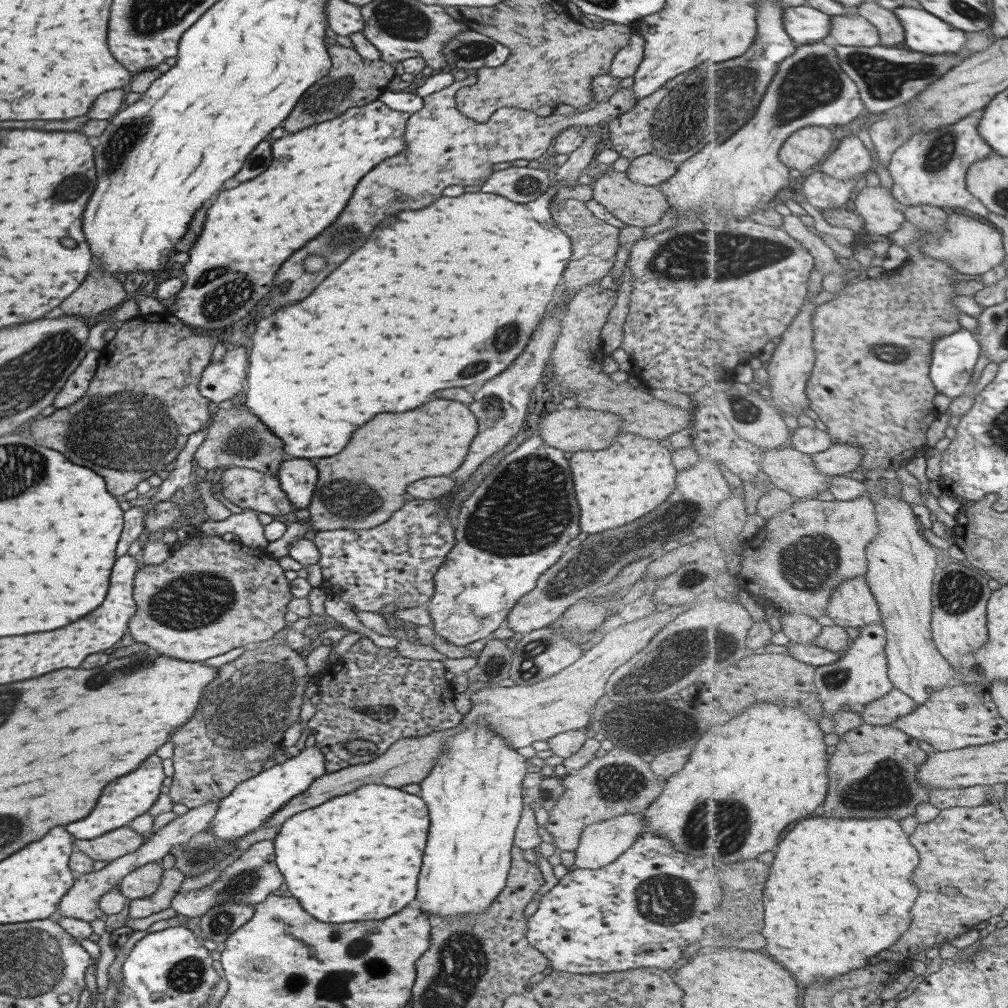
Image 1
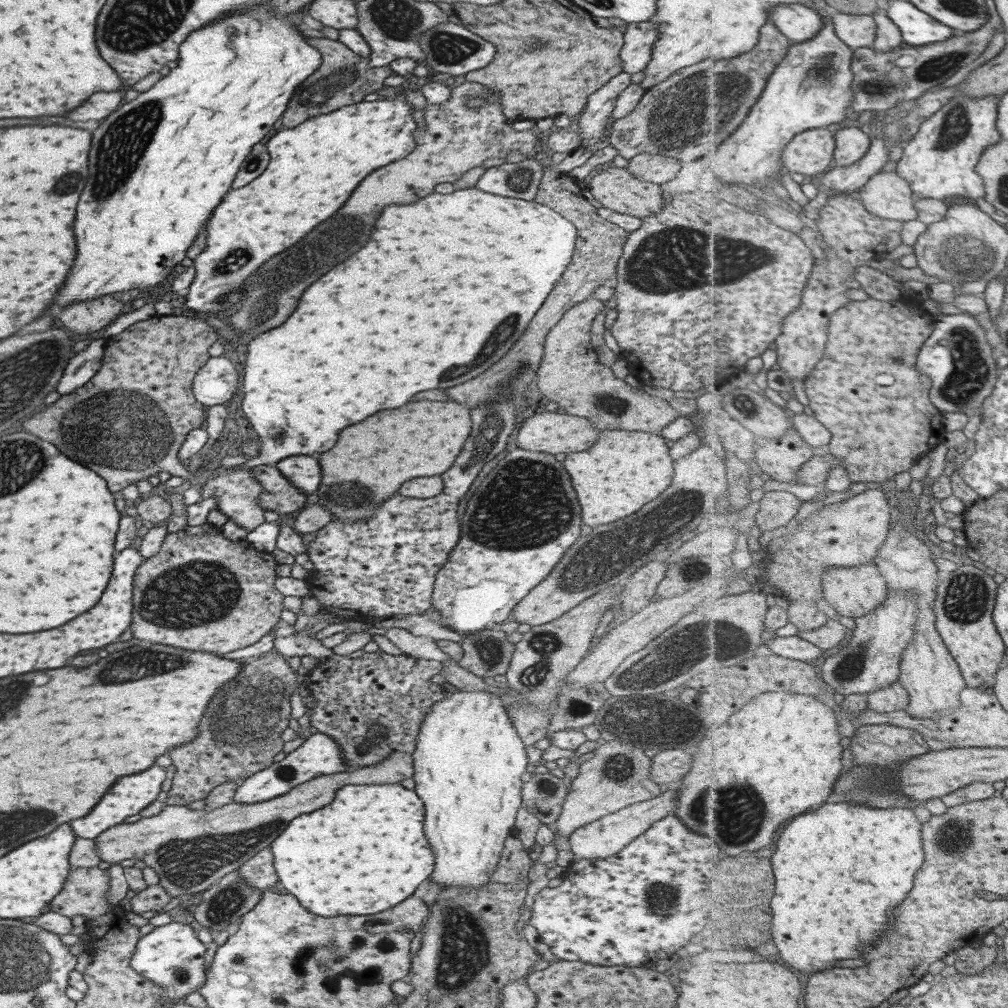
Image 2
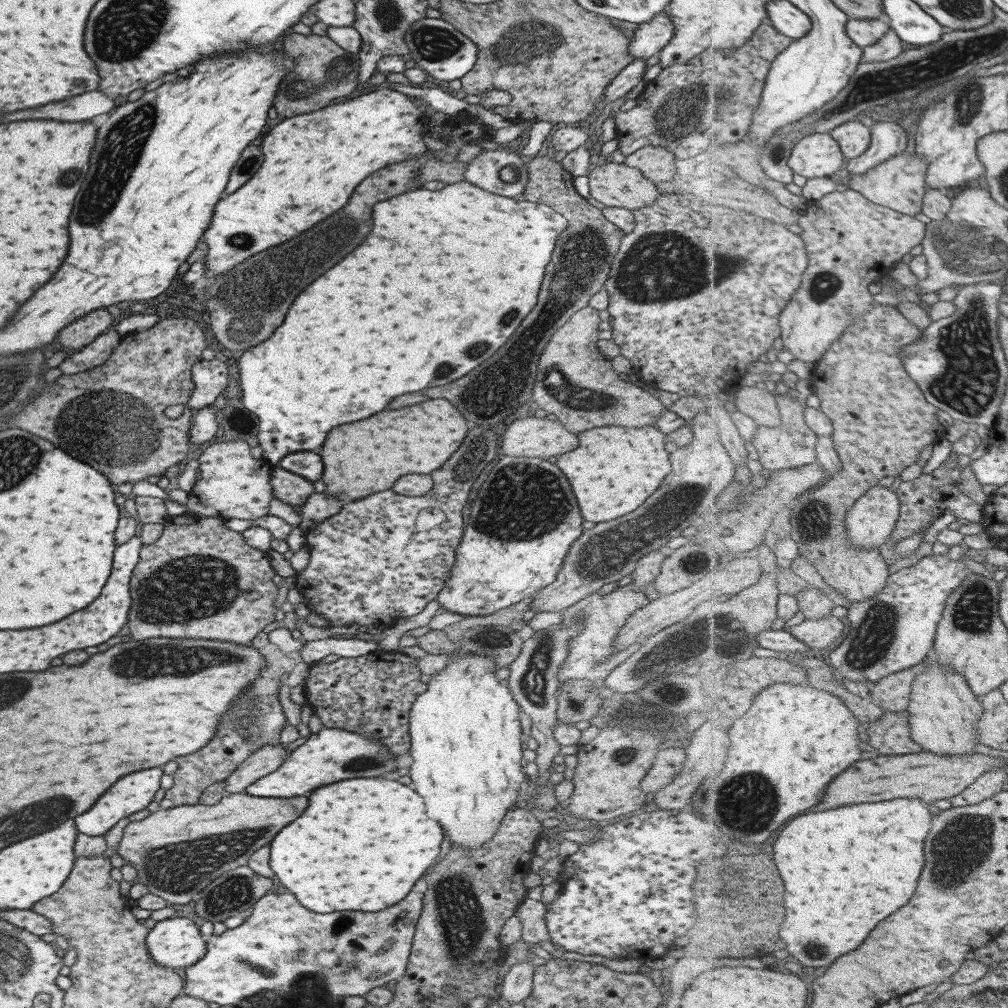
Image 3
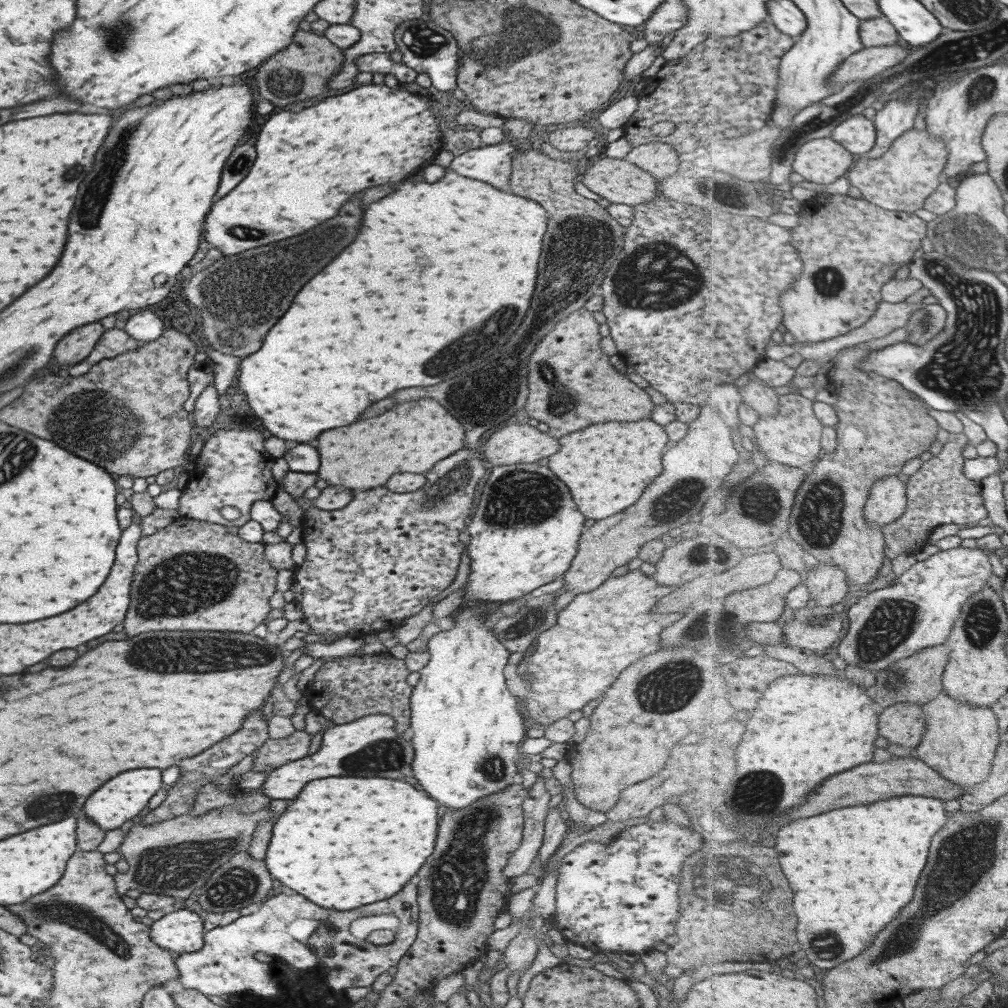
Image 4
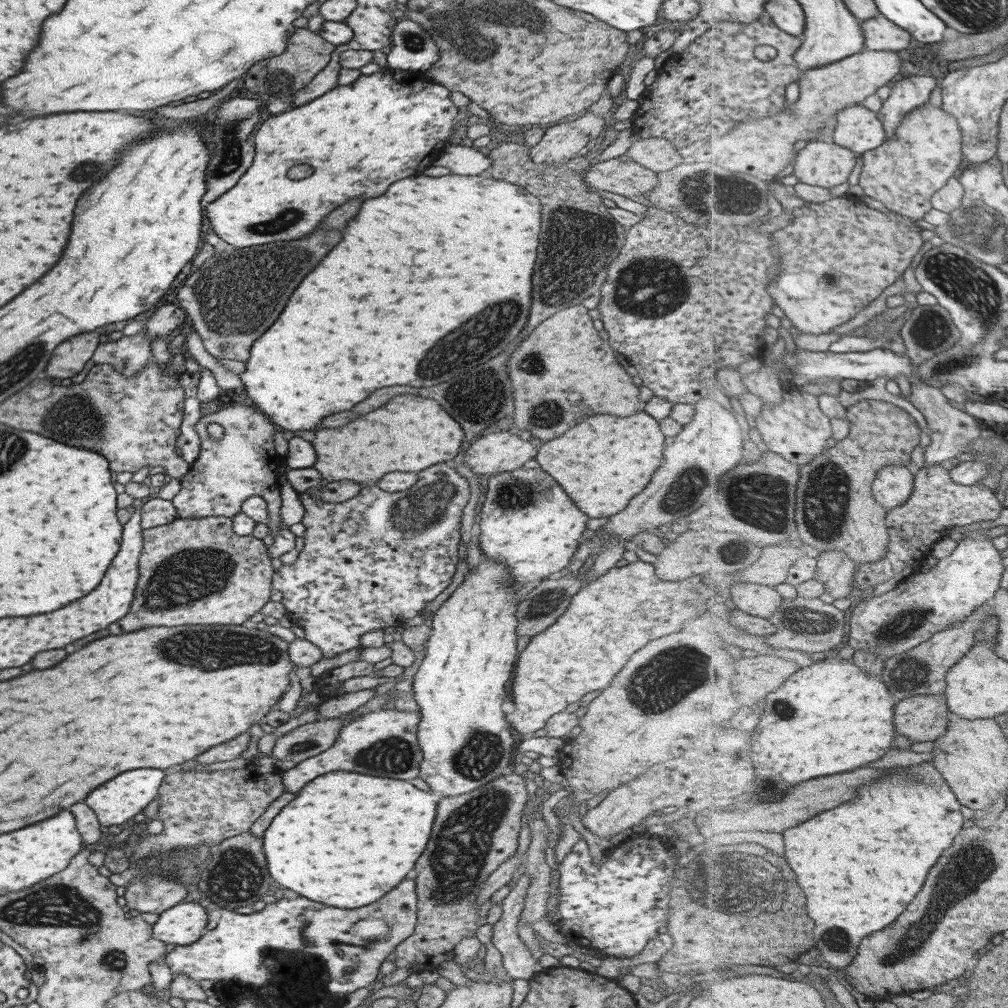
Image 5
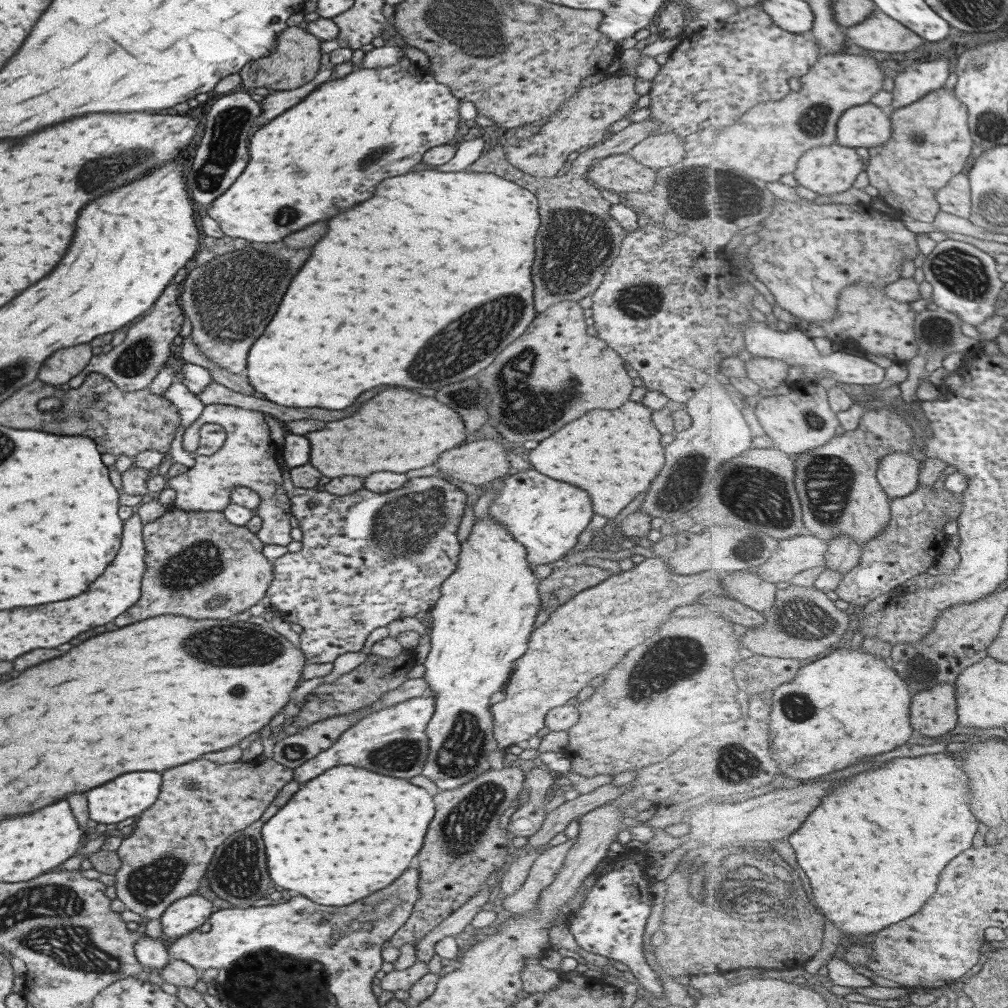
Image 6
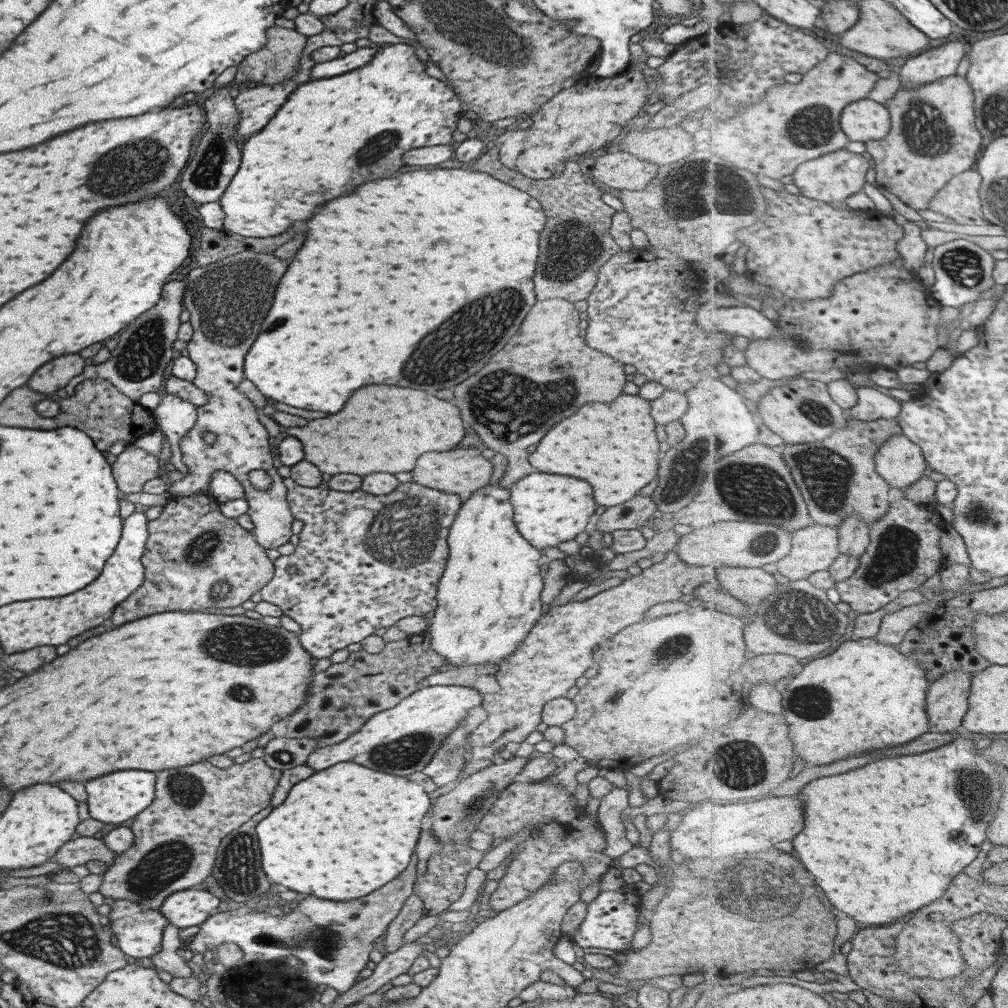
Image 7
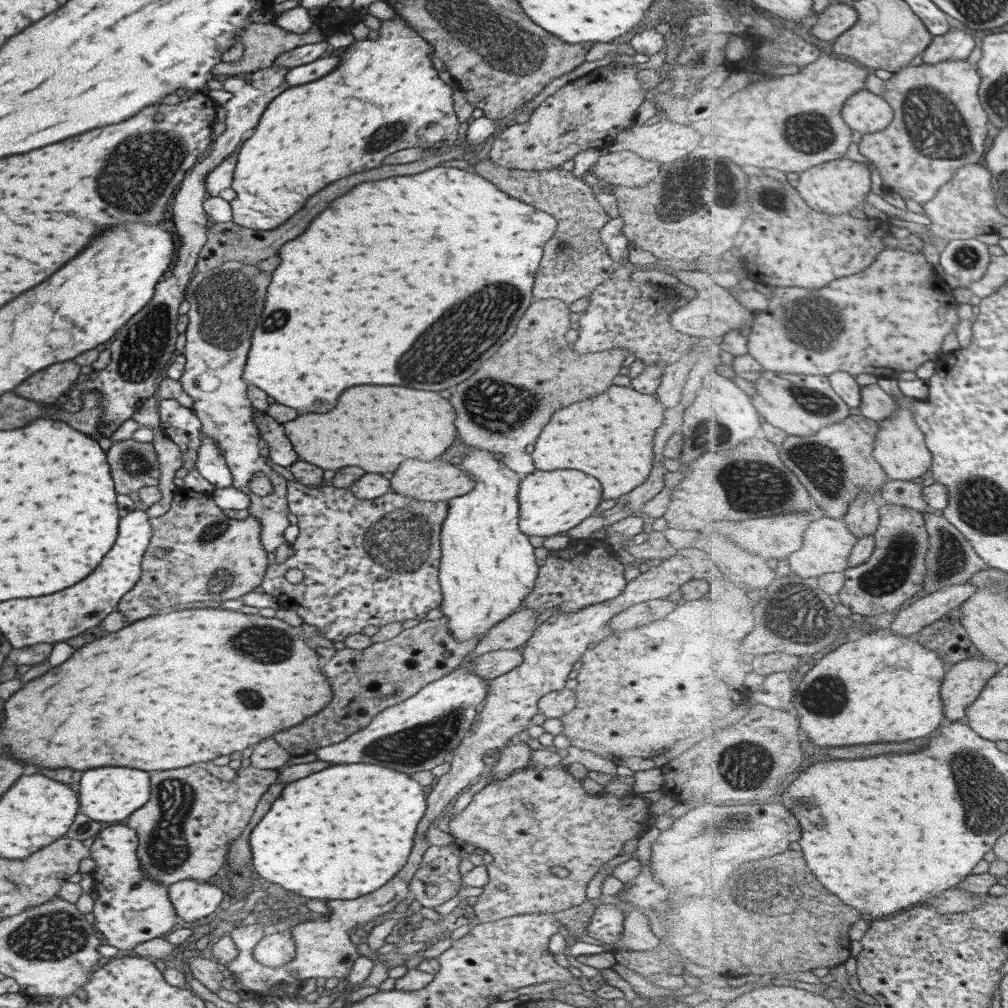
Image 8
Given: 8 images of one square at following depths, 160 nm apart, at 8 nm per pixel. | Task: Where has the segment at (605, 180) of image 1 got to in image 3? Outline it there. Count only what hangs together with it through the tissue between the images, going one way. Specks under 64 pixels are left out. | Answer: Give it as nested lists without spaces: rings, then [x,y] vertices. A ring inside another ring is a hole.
[[[610,160],[599,163],[586,176],[590,197],[606,207],[639,210],[649,207],[659,196],[653,182],[636,168],[623,163],[612,163]]]

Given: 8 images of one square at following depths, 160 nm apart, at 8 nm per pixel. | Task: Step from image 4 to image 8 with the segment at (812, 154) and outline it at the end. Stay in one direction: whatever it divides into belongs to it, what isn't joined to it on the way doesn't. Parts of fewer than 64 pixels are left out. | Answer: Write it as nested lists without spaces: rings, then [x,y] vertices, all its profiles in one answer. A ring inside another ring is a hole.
[[[843,157],[839,160],[818,164],[800,173],[794,185],[806,203],[815,211],[826,213],[829,216],[848,215],[851,210],[860,208],[865,203],[865,198],[869,196],[871,170],[865,163]]]

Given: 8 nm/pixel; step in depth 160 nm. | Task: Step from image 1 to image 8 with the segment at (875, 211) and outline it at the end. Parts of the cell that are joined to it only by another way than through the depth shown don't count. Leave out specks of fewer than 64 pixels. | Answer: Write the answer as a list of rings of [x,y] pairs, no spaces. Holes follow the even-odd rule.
[[[947,60],[939,64],[922,64],[901,69],[885,81],[882,97],[894,108],[894,119],[883,130],[864,134],[859,142],[859,152],[869,159],[879,170],[884,186],[909,198],[918,204],[933,200],[942,184],[949,182],[951,176],[965,164],[982,162],[987,154],[989,136],[989,117],[981,104],[980,87],[983,77],[977,64],[969,60]],[[957,108],[961,110],[967,124],[959,124]]]

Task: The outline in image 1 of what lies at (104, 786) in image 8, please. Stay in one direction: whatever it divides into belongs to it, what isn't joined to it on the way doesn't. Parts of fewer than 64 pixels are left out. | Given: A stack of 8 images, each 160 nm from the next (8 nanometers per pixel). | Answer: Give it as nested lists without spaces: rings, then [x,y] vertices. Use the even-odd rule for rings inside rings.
[[[149,756],[135,772],[121,776],[119,780],[107,784],[101,792],[101,798],[97,800],[95,808],[89,812],[89,816],[85,816],[83,820],[77,820],[73,824],[67,824],[65,830],[79,840],[91,840],[101,836],[109,831],[114,831],[116,828],[125,826],[130,820],[136,816],[145,814],[151,805],[160,795],[161,781],[165,778],[161,768],[161,758],[157,756]]]

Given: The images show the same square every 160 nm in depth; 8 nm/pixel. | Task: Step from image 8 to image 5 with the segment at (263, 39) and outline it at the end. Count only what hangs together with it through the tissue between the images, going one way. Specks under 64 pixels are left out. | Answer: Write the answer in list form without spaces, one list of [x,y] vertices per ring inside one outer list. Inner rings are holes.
[[[296,28],[286,40],[284,52],[278,56],[252,64],[243,76],[244,88],[262,96],[270,94],[284,103],[293,100],[293,92],[303,88],[329,62],[334,45],[329,44],[307,28]]]

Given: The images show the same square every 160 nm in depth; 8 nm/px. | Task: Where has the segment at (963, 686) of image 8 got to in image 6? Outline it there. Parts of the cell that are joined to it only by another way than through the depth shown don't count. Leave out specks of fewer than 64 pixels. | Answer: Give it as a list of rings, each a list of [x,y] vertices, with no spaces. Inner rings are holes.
[[[939,683],[914,694],[911,720],[921,735],[943,736],[959,724],[957,693],[955,683]]]

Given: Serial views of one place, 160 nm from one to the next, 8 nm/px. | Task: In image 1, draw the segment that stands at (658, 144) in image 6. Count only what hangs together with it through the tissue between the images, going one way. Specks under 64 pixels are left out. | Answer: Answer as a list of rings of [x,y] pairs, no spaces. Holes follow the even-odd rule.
[[[645,154],[630,160],[627,179],[643,187],[657,187],[675,174],[678,163],[657,155]]]

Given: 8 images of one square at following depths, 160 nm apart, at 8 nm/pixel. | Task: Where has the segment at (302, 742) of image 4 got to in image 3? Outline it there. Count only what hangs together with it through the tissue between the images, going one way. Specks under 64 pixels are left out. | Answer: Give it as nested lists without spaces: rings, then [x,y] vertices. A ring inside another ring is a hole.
[[[277,743],[274,745],[263,745],[258,749],[255,749],[242,763],[239,763],[235,770],[224,779],[225,788],[224,790],[231,793],[244,792],[244,788],[249,786],[254,780],[269,774],[273,770],[277,770],[279,765],[288,757],[290,752],[285,751],[285,745]]]

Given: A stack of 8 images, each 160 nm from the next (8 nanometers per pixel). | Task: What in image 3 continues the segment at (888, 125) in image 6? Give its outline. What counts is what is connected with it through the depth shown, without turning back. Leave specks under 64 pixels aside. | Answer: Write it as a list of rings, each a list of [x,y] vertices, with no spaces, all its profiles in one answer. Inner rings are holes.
[[[857,119],[837,126],[830,133],[839,141],[848,159],[861,156],[870,147],[872,141],[872,129]]]

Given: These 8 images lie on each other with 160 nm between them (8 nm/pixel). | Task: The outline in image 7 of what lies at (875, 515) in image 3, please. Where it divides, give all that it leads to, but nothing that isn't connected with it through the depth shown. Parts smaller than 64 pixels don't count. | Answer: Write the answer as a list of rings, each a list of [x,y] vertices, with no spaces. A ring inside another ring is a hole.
[[[904,432],[891,436],[881,446],[876,464],[889,485],[905,492],[931,473],[923,449],[911,442]]]

